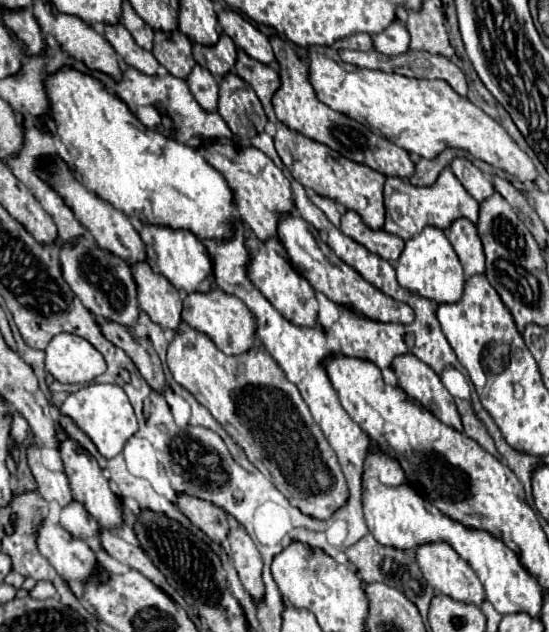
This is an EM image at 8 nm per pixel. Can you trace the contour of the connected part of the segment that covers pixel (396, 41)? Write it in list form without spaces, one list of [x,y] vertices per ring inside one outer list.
[[[397,21],[391,23],[385,31],[373,35],[373,49],[383,53],[383,55],[389,55],[389,57],[405,53],[409,49],[409,33],[407,33],[407,29]]]

